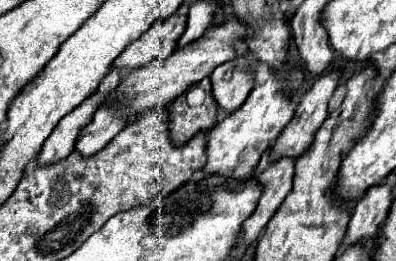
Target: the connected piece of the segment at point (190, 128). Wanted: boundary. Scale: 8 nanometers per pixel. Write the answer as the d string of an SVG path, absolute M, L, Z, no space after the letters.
M203 79L199 87L203 87L207 93L203 105L189 107L185 95L169 105L169 139L175 143L175 147L181 147L197 133L211 131L217 125L217 103L213 101L209 79Z

